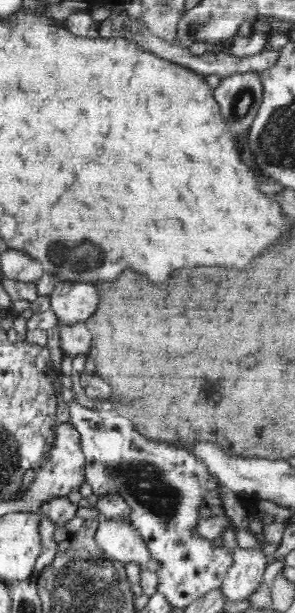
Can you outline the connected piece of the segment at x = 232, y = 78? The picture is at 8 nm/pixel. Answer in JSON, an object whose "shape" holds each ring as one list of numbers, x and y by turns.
{"shape":[[235,73,220,80,213,95,221,105,221,113,227,119,233,134,239,136,253,124,263,102,263,73]]}

